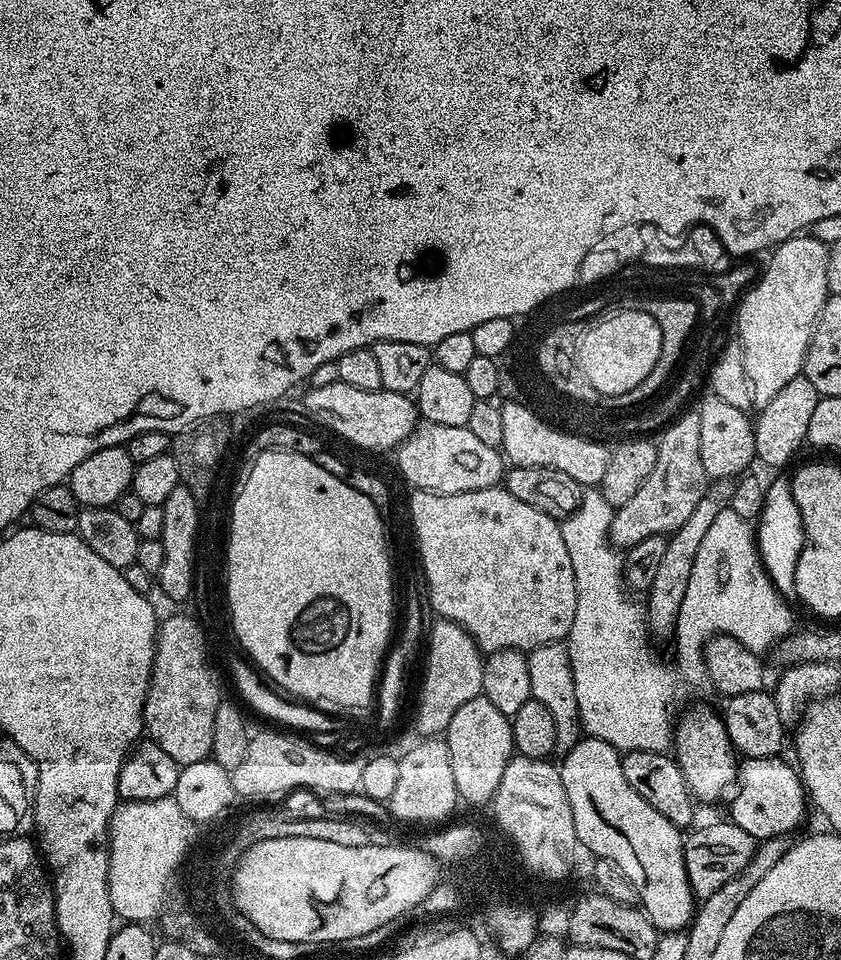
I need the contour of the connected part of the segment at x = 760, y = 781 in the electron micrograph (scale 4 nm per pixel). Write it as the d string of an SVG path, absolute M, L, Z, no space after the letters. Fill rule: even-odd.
M779 755L745 759L738 768L738 779L731 793L733 796L730 820L758 842L795 833L795 828L800 824L800 815L804 812L804 781L800 779L799 771L782 759Z

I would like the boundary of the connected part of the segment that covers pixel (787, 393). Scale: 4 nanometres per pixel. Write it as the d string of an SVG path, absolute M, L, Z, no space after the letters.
M802 374L786 382L786 386L782 386L782 390L778 390L778 394L774 394L774 398L770 398L770 402L759 409L760 417L755 417L752 429L756 460L768 468L780 468L783 464L790 463L795 458L796 451L805 447L810 418L814 414L814 406L818 406L820 400L818 390L814 390L814 385Z

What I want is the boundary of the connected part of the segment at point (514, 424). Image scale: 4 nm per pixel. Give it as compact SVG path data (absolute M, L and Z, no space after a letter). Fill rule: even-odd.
M511 402L502 407L502 452L509 465L562 470L562 474L570 474L574 482L585 486L599 486L608 465L599 439L592 438L589 444L584 444L571 440L571 437L559 436L559 433L548 431L538 414L524 405Z

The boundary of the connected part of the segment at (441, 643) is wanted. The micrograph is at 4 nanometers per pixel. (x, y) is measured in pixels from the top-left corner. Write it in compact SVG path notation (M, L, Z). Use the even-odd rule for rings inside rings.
M440 618L435 622L437 624L433 626L432 633L429 631L426 636L428 661L424 664L424 681L420 684L420 701L416 704L416 728L428 738L447 733L450 718L454 718L466 702L481 695L484 687L482 674L485 657L476 639L453 620Z

